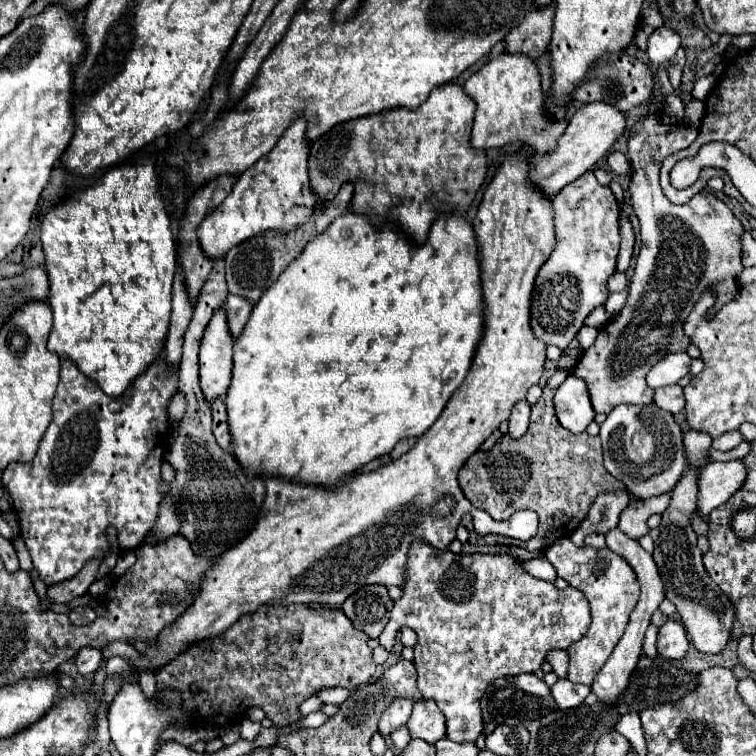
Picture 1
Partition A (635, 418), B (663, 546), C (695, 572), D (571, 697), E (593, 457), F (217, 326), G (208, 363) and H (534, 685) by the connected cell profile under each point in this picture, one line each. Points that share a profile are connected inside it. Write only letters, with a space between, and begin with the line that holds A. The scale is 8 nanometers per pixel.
A
B C
D
E
F G
H

